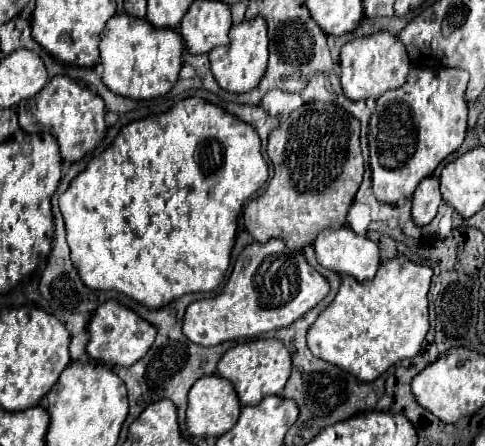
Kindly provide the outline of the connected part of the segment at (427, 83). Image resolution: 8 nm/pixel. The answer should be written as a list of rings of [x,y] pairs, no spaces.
[[[413,68],[401,88],[389,90],[377,100],[377,110],[371,116],[369,126],[369,164],[373,176],[373,194],[379,202],[395,204],[403,196],[411,198],[419,182],[433,174],[433,170],[463,144],[467,132],[467,80],[469,74],[457,68]]]

